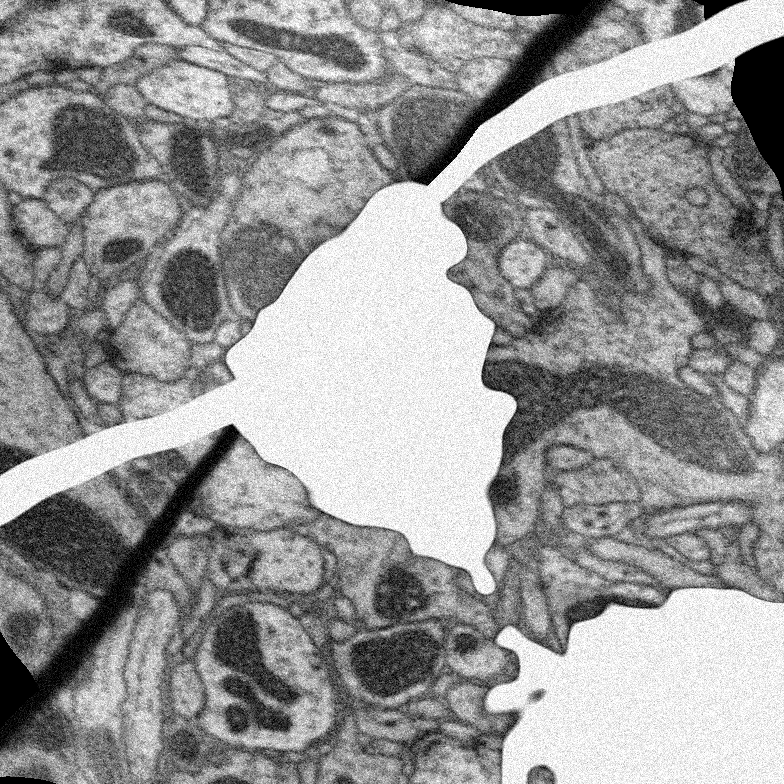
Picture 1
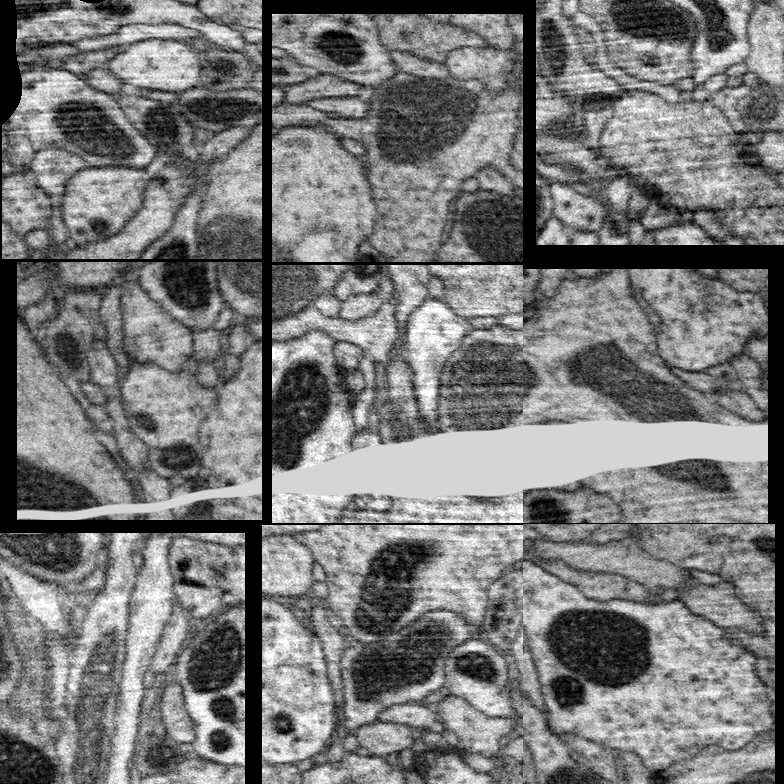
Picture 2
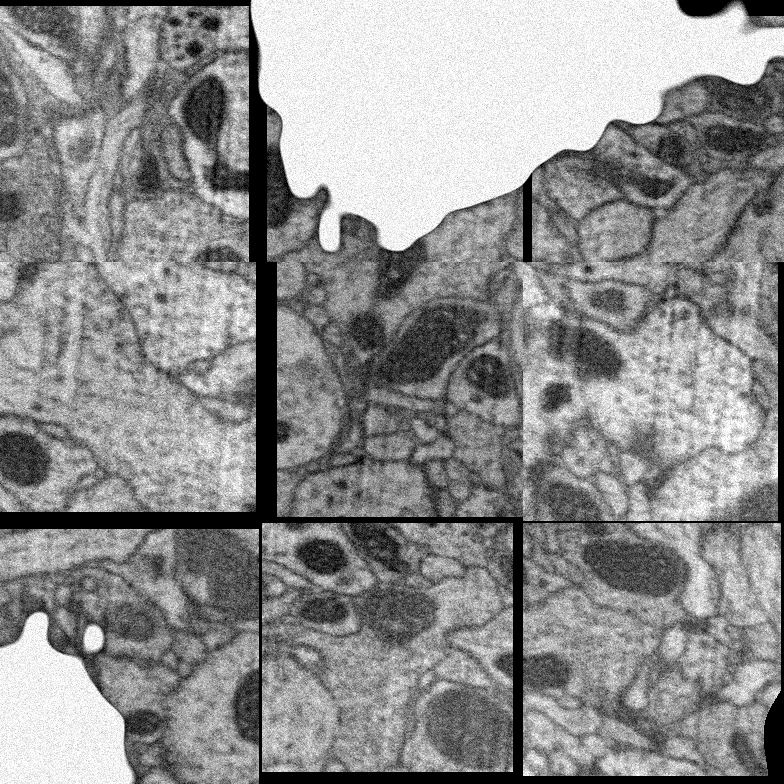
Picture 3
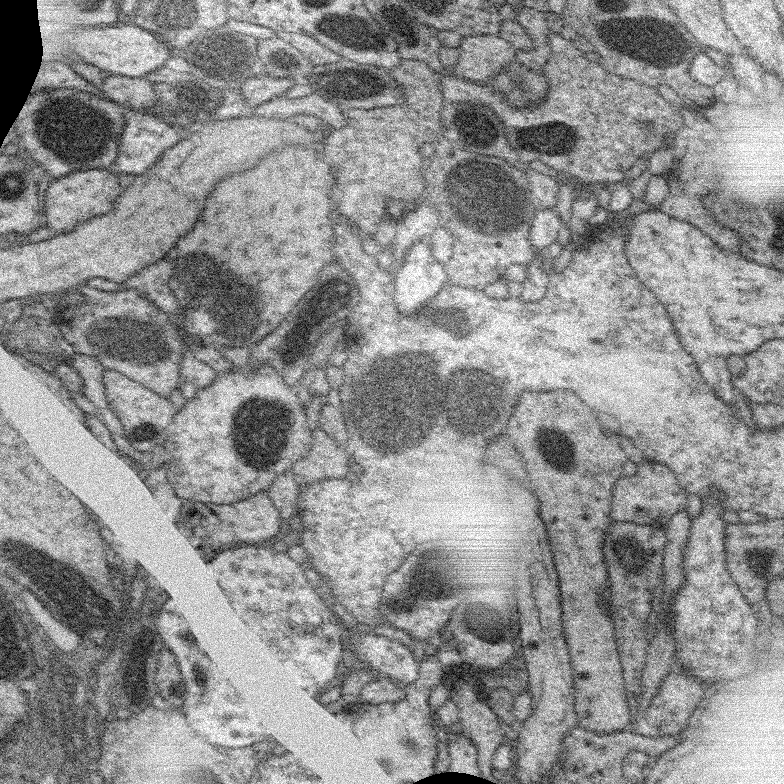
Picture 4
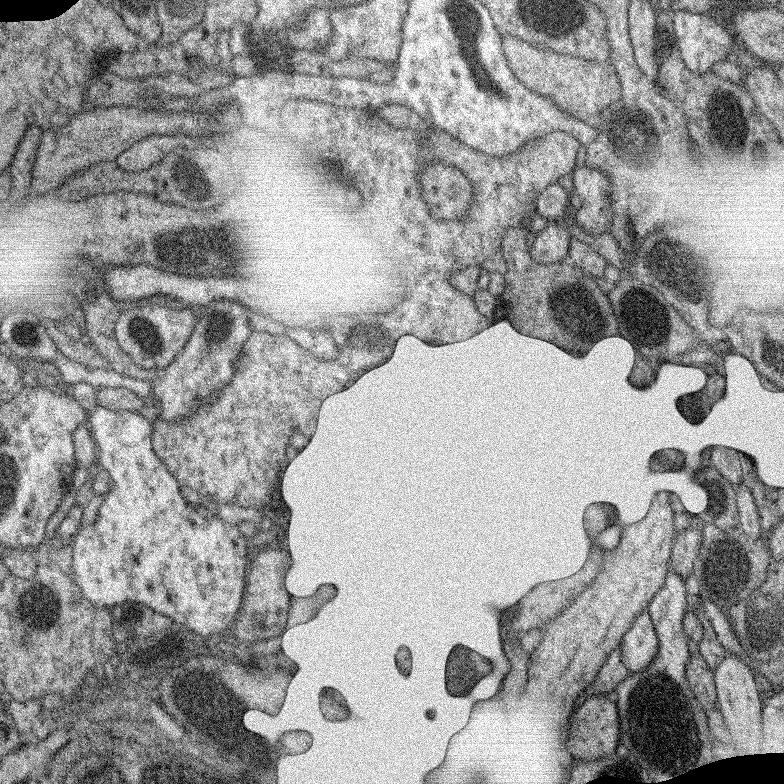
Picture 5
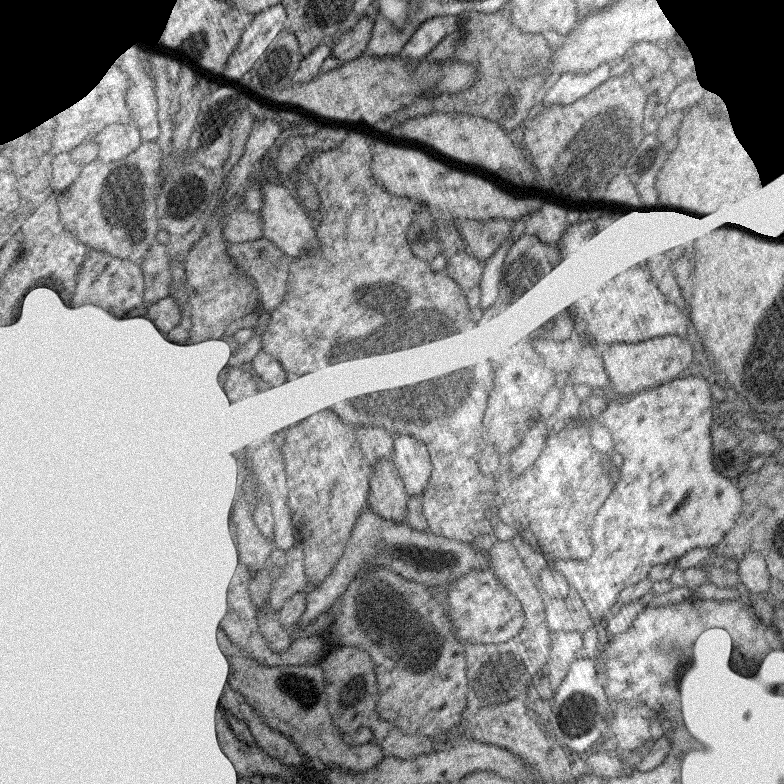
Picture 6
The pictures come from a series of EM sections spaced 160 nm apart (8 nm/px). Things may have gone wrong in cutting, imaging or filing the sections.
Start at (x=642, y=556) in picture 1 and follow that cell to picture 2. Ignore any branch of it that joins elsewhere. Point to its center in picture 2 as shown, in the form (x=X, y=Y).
(x=718, y=603)

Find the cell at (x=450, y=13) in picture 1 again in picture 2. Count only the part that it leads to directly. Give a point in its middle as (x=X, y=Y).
(x=410, y=32)

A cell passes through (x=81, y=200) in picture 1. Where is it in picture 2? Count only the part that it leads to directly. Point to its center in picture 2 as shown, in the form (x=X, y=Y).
(x=50, y=168)

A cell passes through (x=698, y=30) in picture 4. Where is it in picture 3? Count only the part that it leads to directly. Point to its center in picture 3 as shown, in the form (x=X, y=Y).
(x=720, y=550)

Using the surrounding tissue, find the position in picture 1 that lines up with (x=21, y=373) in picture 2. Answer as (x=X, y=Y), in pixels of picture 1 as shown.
(x=7, y=375)

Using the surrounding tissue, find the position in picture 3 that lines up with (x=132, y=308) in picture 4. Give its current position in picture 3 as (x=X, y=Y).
(x=119, y=585)

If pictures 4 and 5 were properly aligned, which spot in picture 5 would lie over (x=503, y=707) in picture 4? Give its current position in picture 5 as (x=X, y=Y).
(x=58, y=316)

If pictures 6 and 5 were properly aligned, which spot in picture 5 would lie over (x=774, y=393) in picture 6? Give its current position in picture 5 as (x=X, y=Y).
(x=172, y=693)

